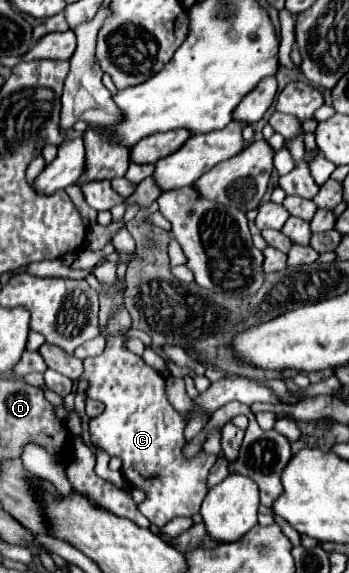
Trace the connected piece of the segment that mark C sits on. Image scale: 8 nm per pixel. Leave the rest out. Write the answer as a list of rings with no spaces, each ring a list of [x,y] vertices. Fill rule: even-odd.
[[[125,333],[109,337],[107,347],[105,339],[97,337],[75,349],[79,359],[85,359],[85,373],[81,379],[89,381],[87,397],[103,399],[105,413],[91,419],[91,443],[103,447],[109,455],[121,457],[125,479],[143,490],[146,499],[139,505],[139,511],[163,527],[175,517],[193,517],[199,513],[199,507],[207,495],[207,475],[215,465],[215,457],[201,451],[195,459],[185,459],[181,455],[185,447],[183,429],[187,415],[175,411],[165,397],[165,379],[153,367],[133,353],[125,345]],[[103,353],[103,355],[101,355]],[[99,355],[99,357],[95,357]]]

